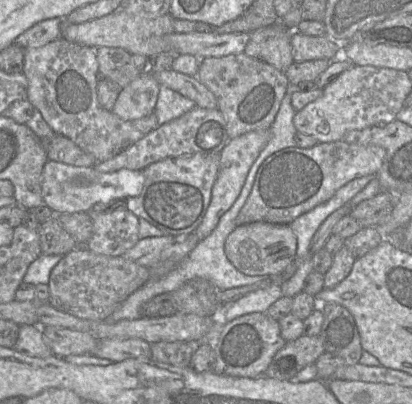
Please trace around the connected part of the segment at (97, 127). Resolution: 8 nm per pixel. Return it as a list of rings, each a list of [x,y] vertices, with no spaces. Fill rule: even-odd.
[[[63,37],[41,47],[24,49],[27,100],[41,113],[55,134],[67,137],[92,154],[97,163],[110,160],[158,127],[154,112],[140,119],[123,120],[101,107],[97,96],[98,69],[94,48]]]

